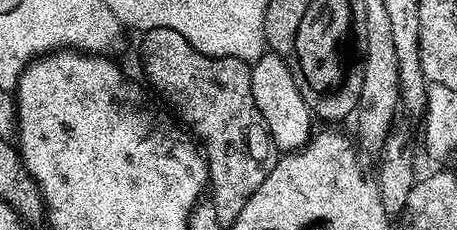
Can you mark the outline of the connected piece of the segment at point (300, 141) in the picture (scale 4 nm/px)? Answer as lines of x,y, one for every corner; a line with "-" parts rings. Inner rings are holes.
268,50
256,59
251,65
251,70
254,102
257,103
258,110
268,125
272,143
284,154
304,147
314,135
314,127
312,128
314,117
290,74
290,66
286,66
281,56

